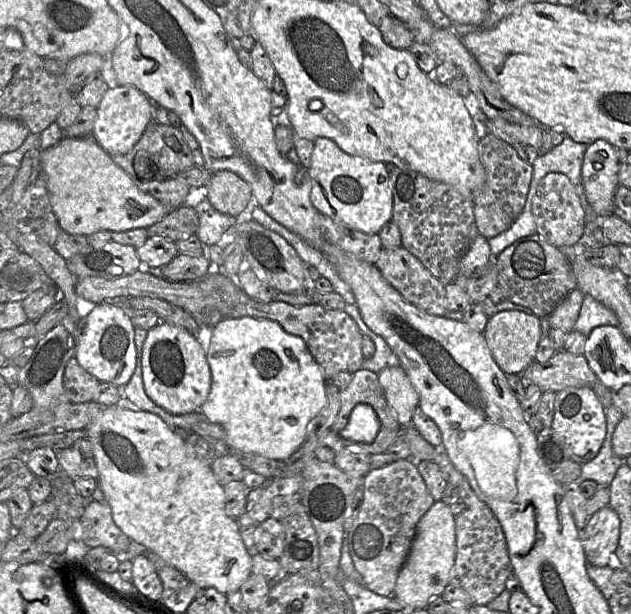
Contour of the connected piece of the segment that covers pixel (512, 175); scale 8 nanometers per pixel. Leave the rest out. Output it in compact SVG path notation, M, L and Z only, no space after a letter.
M487 133L478 144L485 181L474 195L474 217L479 234L490 239L506 231L522 212L529 191L533 166L519 157L514 147Z

